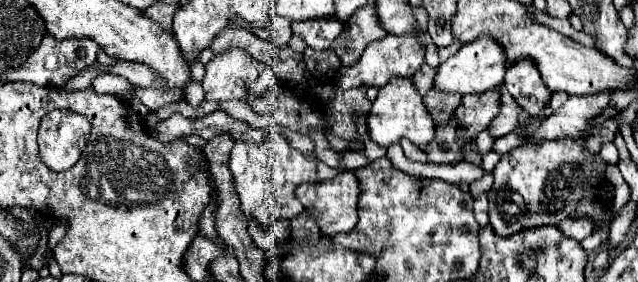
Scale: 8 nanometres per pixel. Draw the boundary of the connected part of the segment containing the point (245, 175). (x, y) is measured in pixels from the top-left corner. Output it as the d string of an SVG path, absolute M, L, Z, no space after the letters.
M270 132L270 136L256 144L256 142L236 142L232 152L230 152L230 170L234 174L234 186L236 186L236 192L240 196L240 208L244 214L250 214L258 220L258 224L268 230L274 222L278 220L290 220L292 216L300 214L302 212L302 204L296 200L296 188L302 184L302 182L314 182L316 180L316 152L300 152L296 148L290 146L290 140L284 136L284 134L278 134L278 132Z

